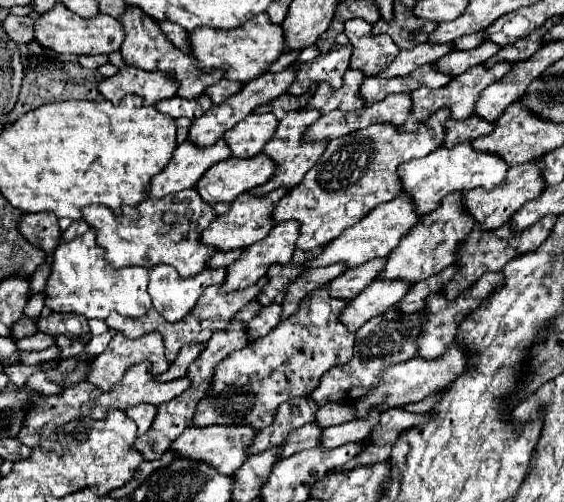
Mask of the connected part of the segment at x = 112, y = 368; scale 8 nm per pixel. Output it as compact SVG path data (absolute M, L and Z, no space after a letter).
M117 332L117 334L111 338L107 350L101 352L101 354L95 358L95 362L93 362L93 366L91 366L89 374L87 374L87 382L99 386L99 392L109 392L111 386L115 386L115 384L121 382L123 374L125 374L133 364L139 364L139 362L143 362L143 360L149 360L149 362L153 364L151 374L159 376L159 374L167 372L169 362L167 362L167 358L165 358L163 338L159 338L159 334L155 334L155 332L151 332L151 334L145 334L143 338L133 338L133 340L131 340L131 338L127 338L127 336L123 336L123 334Z

